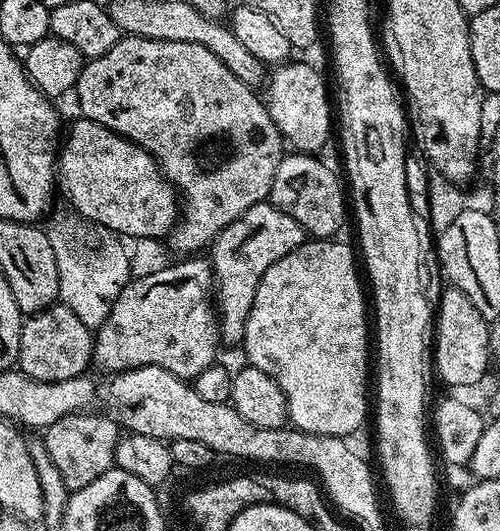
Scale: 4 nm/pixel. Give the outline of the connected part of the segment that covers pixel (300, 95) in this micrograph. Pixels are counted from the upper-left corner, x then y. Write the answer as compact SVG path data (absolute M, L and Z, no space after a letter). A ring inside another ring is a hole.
M294 63L279 64L269 73L264 84L264 103L272 122L291 149L318 154L330 136L332 100L326 97L325 78L312 65Z

